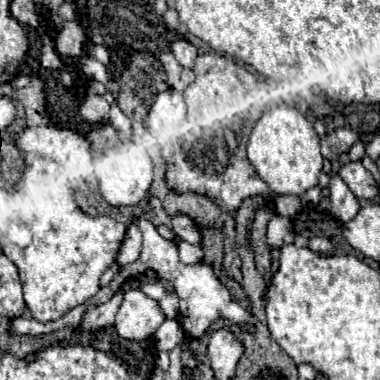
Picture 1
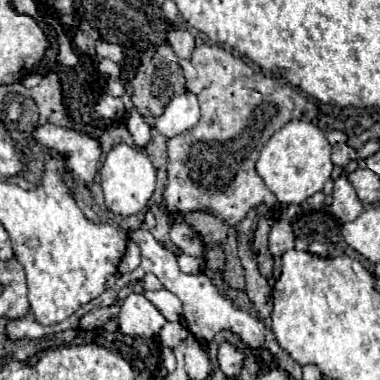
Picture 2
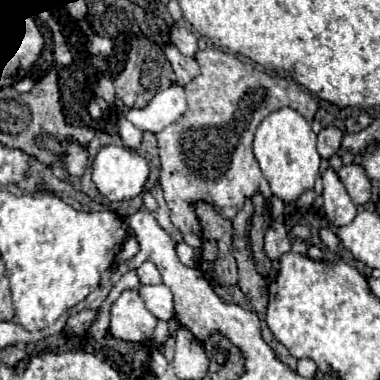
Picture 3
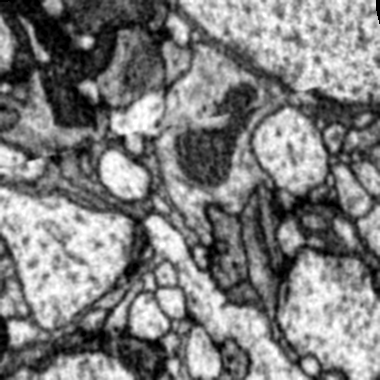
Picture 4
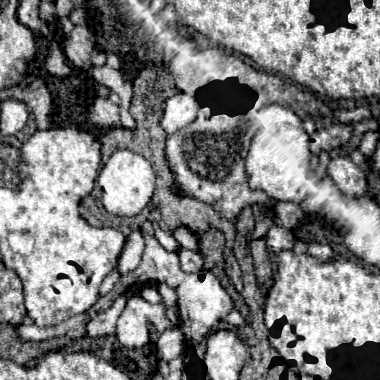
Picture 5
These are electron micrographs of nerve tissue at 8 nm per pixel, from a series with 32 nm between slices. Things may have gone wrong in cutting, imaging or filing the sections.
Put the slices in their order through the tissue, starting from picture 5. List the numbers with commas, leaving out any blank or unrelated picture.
5, 1, 2, 3, 4

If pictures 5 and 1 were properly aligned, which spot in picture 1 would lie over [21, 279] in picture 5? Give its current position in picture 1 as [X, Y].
[21, 271]

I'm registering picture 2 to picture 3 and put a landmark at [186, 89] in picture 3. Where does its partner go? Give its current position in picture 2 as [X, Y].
[198, 98]

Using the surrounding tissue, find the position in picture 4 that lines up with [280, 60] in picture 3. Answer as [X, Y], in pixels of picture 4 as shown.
[266, 59]

